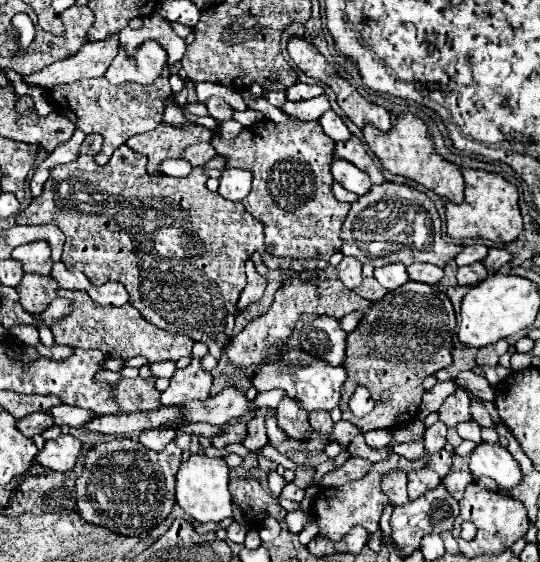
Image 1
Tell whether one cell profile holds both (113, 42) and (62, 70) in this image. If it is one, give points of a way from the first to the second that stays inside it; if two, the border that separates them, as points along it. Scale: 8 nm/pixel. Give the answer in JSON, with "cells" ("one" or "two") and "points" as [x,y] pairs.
{"cells":"one","points":[[97,55]]}

